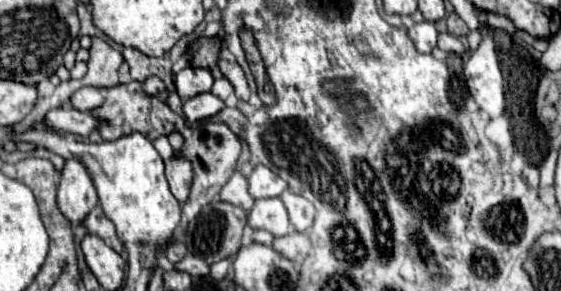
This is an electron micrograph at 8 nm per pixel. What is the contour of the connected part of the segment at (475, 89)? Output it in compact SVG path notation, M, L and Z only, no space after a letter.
M485 36L479 48L471 54L463 76L469 94L475 98L479 108L485 110L491 118L501 116L505 110L505 88L491 36Z

